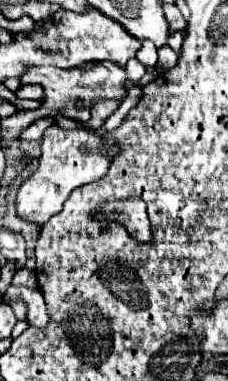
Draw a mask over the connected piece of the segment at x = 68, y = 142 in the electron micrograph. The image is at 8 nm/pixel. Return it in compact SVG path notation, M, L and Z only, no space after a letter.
M51 125L43 133L43 155L39 159L37 169L21 183L17 191L17 215L25 221L33 221L37 225L45 225L53 215L63 209L63 203L71 195L73 189L93 183L105 175L111 159L117 155L117 147L105 149L101 145L101 137L91 133L89 129L73 129L65 131L57 125Z

